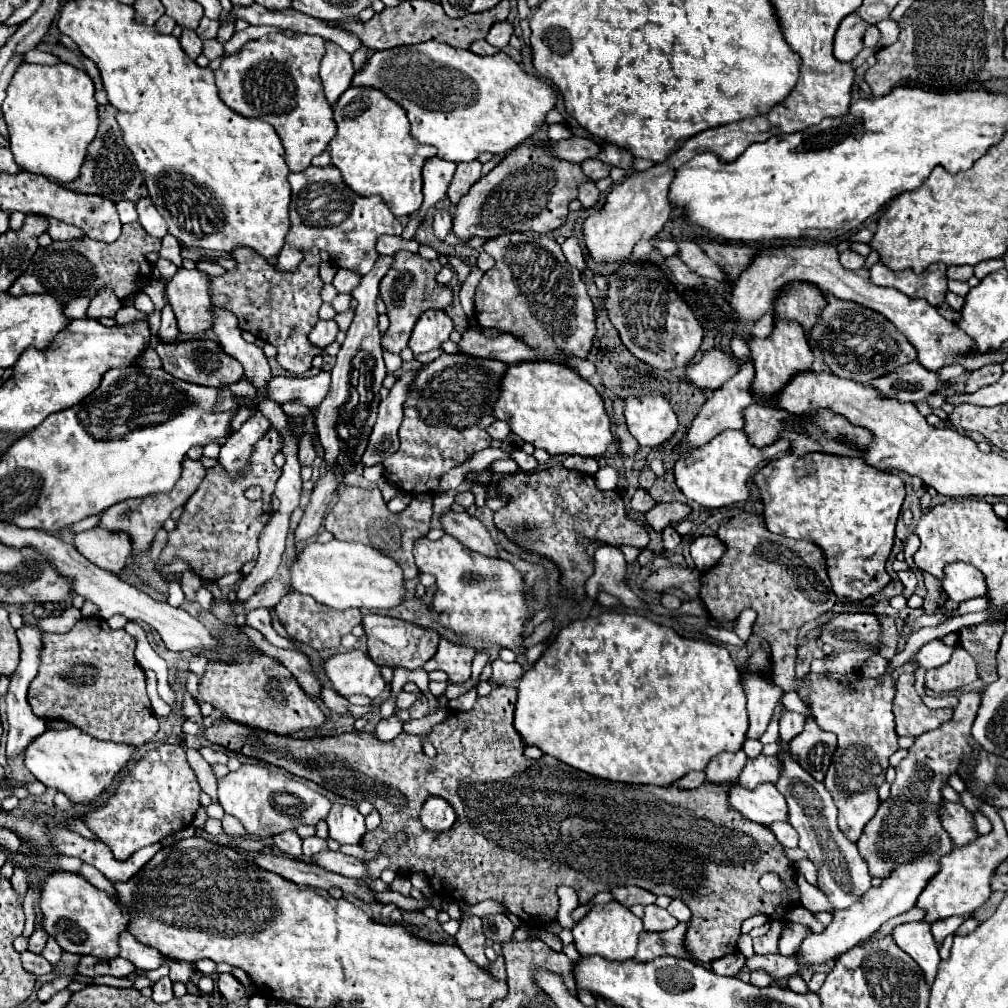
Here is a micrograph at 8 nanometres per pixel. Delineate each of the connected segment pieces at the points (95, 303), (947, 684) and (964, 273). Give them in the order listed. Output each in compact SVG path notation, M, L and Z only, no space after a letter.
M99 290L99 294L95 294L95 298L91 300L89 308L87 308L87 318L103 318L103 316L115 316L115 312L123 306L123 302L111 292L111 290Z
M957 646L947 664L927 670L925 686L935 694L949 694L975 680L977 680L977 670L973 658L969 656L969 652Z
M949 266L947 268L947 276L951 280L965 282L965 280L969 280L973 276L973 266Z

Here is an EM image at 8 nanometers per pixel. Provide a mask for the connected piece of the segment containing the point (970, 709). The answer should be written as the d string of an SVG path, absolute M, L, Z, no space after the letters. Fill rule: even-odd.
M967 692L959 698L959 704L953 712L953 718L943 726L921 734L915 744L909 748L909 756L901 760L897 766L897 778L891 784L891 796L881 802L875 818L863 828L861 838L857 840L859 854L869 864L869 874L877 878L887 878L889 872L921 854L933 836L939 836L939 852L941 856L953 850L949 834L943 830L937 808L941 804L941 786L947 784L947 776L955 774L959 758L969 752L967 738L971 736L971 726L981 702L979 692Z

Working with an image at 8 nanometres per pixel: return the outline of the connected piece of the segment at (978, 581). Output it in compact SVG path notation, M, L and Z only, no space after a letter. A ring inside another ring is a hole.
M953 562L953 564L945 566L943 590L957 604L987 594L983 574L965 562Z

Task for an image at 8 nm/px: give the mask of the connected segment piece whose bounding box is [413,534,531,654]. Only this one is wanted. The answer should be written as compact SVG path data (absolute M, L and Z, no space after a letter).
M443 536L437 542L421 538L413 546L413 556L419 572L437 578L437 594L431 604L433 616L461 634L477 634L487 646L511 648L523 654L523 626L531 620L531 598L523 592L523 576L505 560L489 558L465 548L453 536Z

